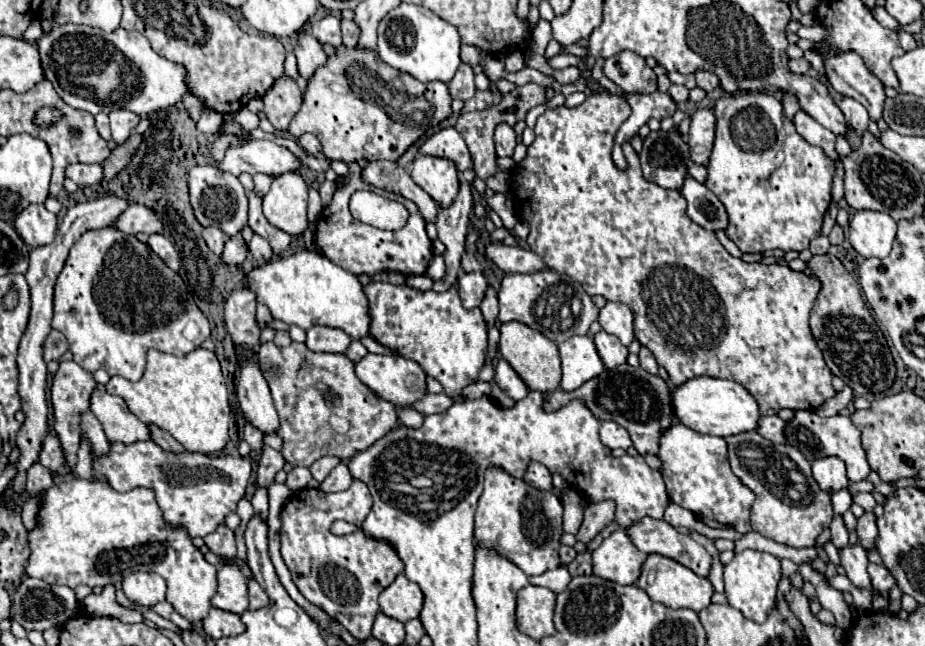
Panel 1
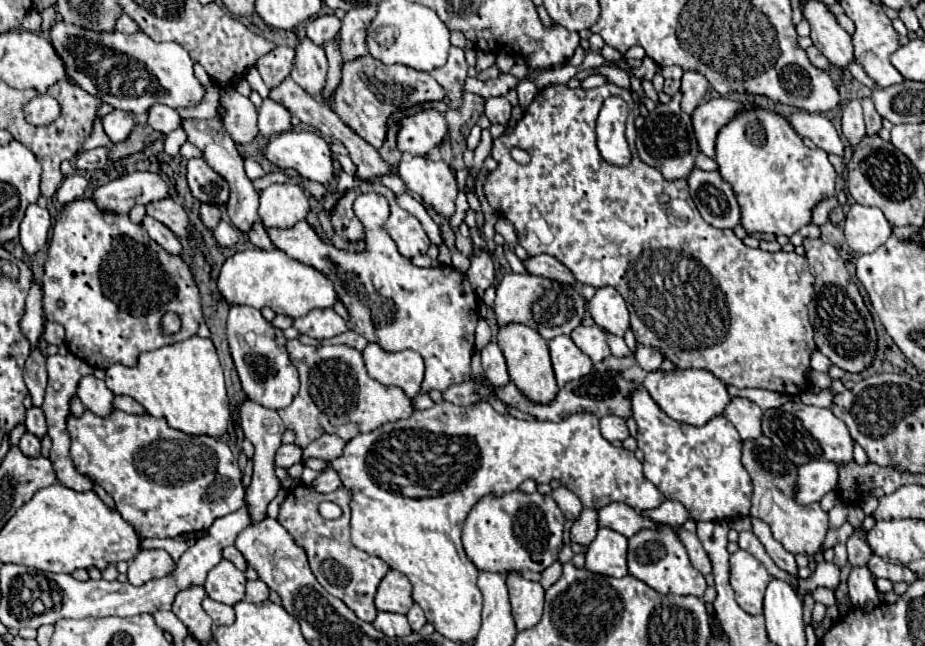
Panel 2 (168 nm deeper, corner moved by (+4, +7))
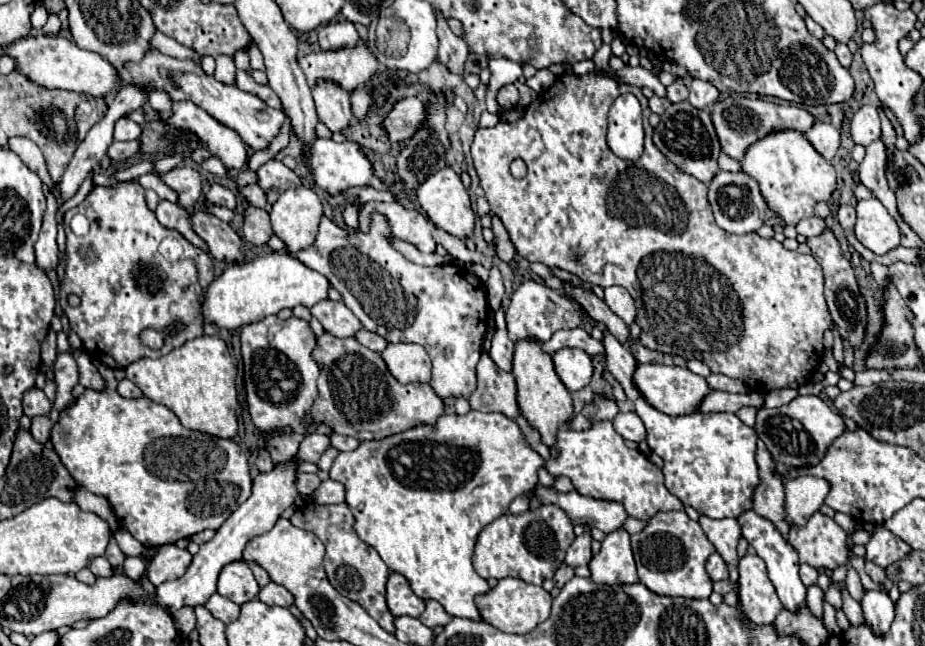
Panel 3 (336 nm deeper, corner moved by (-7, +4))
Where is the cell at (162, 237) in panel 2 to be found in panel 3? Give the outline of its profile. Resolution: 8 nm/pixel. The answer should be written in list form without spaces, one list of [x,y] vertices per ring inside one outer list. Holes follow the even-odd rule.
[[[161,200],[159,206],[157,206],[157,210],[155,210],[155,214],[157,214],[157,220],[159,220],[165,228],[175,228],[175,230],[179,230],[179,232],[181,232],[189,242],[193,242],[197,248],[207,250],[205,240],[203,240],[201,236],[197,236],[195,230],[191,228],[191,216],[189,216],[189,212],[187,212],[185,208],[181,208],[181,206],[177,206],[177,204],[171,204],[169,200]]]

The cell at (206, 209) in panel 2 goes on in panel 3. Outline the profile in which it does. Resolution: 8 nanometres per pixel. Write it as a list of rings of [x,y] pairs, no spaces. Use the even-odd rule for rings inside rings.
[[[211,184],[209,192],[205,196],[207,196],[209,202],[215,202],[215,204],[225,206],[229,210],[235,210],[235,206],[237,206],[237,196],[229,188],[225,188],[221,184]]]

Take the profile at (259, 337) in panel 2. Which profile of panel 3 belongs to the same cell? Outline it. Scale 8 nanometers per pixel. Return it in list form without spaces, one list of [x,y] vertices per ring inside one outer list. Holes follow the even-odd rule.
[[[267,316],[265,320],[241,328],[247,408],[251,414],[251,422],[261,432],[261,436],[267,436],[281,428],[291,428],[299,434],[307,434],[305,416],[311,410],[315,398],[319,396],[319,366],[311,356],[315,344],[317,338],[309,322],[295,316],[289,320]]]

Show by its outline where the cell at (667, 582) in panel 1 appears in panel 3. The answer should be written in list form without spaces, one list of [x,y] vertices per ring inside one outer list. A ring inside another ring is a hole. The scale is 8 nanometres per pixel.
[[[683,510],[657,512],[647,520],[639,534],[631,536],[631,546],[637,562],[639,580],[659,596],[683,596],[683,598],[709,598],[713,582],[707,576],[705,562],[715,552],[715,546],[707,540],[699,522],[693,522]]]

